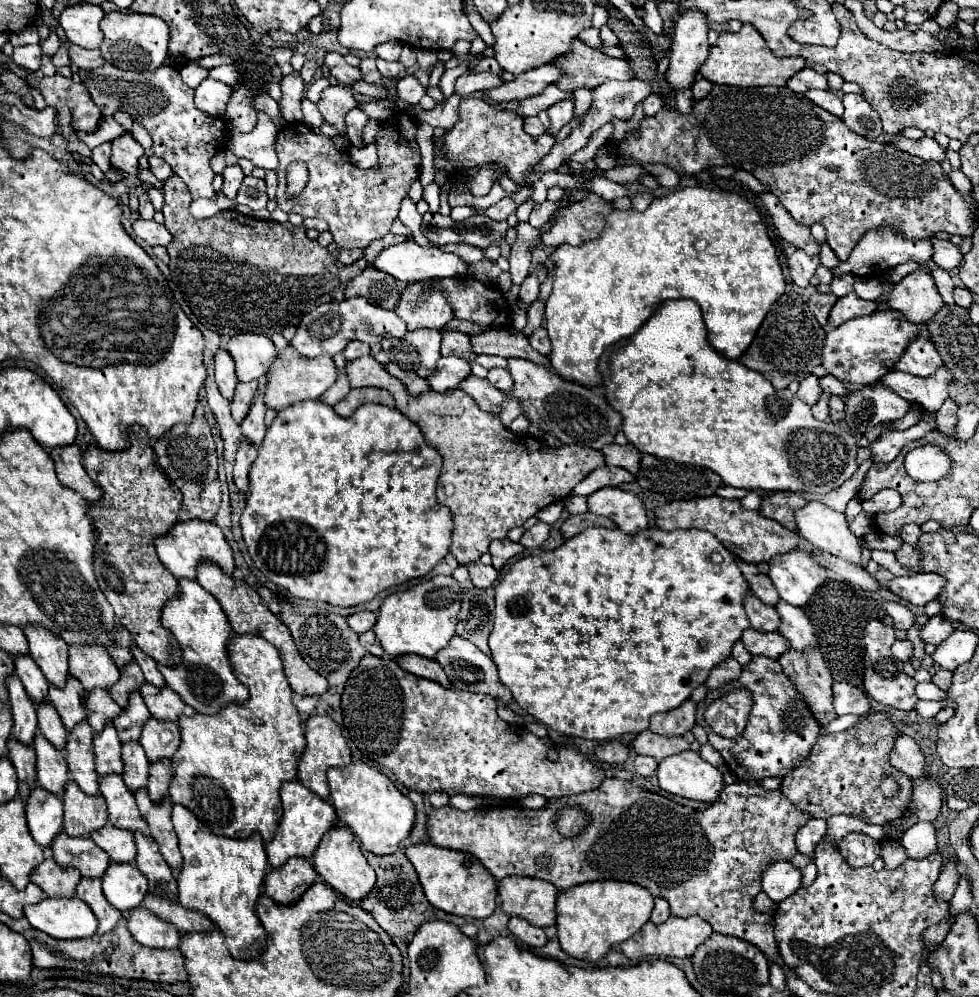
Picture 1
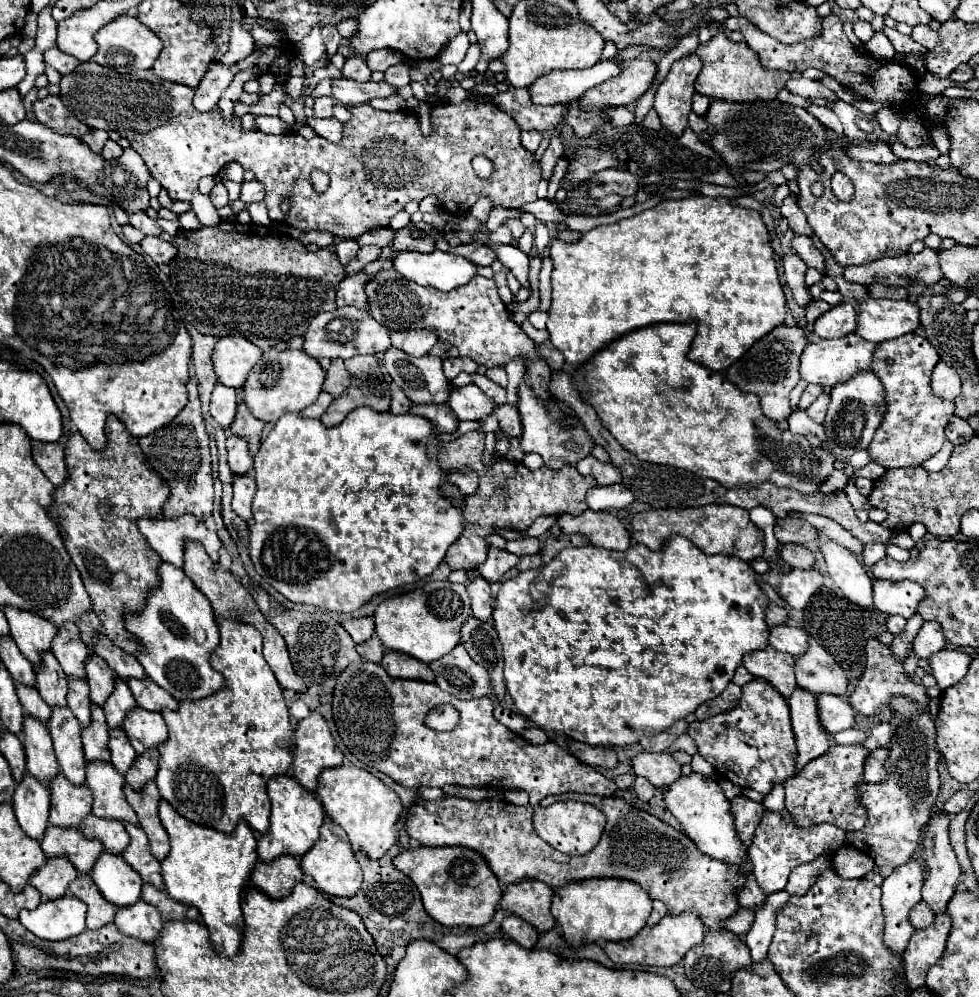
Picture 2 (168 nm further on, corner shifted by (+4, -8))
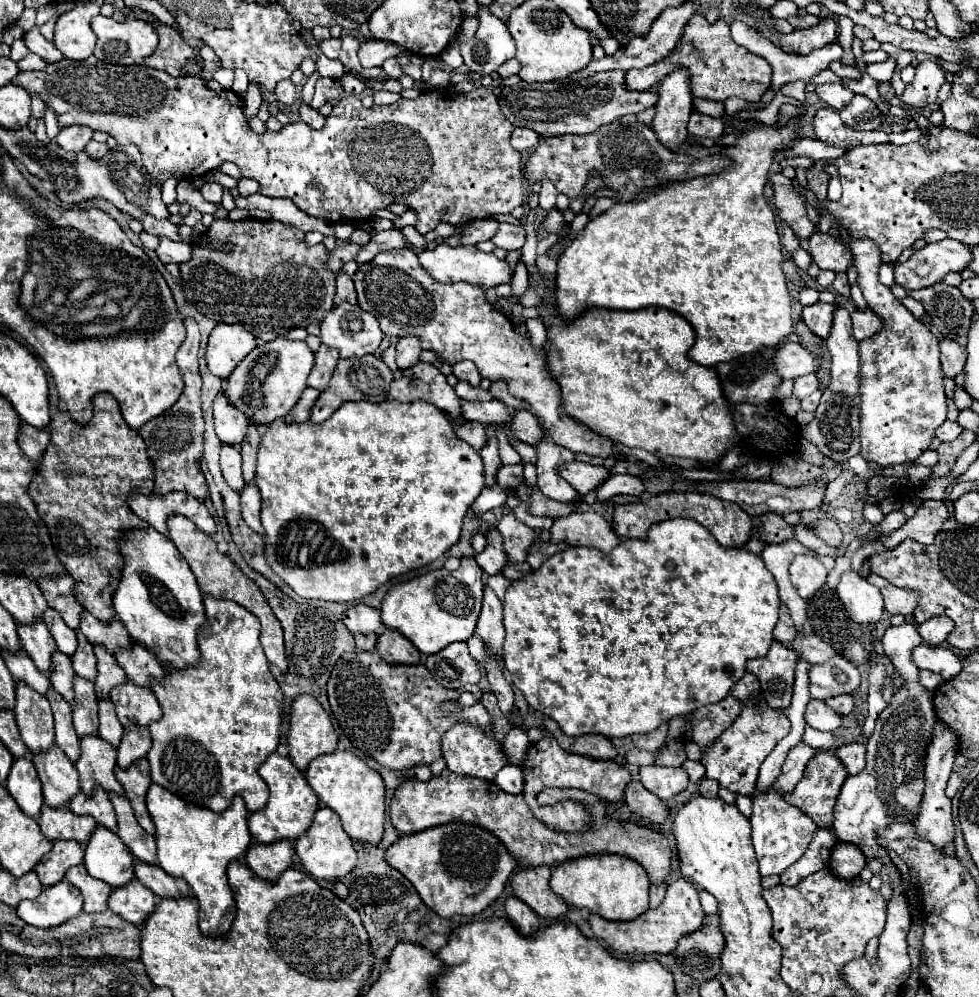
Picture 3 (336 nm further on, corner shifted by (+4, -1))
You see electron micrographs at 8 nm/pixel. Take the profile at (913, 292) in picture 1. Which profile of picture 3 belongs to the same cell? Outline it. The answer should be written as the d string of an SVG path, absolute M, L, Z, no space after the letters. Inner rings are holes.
M871 307L855 309L851 313L851 319L853 319L853 337L859 341L873 337L879 327L883 329L883 319Z

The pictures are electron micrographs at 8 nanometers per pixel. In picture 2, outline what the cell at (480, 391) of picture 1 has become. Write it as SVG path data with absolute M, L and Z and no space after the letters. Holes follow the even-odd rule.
M497 406L495 412L493 412L499 420L499 426L501 430L507 434L507 436L521 436L523 432L523 426L521 426L521 418L519 418L519 410L515 406Z

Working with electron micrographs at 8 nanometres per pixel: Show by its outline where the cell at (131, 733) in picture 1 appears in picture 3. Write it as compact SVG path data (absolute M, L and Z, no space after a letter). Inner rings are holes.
M95 647L95 655L97 655L97 671L99 671L99 677L95 681L95 693L99 699L109 699L109 691L125 683L127 677L123 669L117 665L115 657L107 653L103 647Z

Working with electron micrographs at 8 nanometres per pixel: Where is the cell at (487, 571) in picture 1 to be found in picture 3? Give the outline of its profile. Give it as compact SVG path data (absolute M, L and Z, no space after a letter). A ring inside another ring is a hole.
M485 585L485 589L483 589L483 607L481 607L481 615L479 615L475 631L481 635L481 639L489 647L489 651L499 655L499 659L501 659L503 639L505 639L503 605L489 585Z

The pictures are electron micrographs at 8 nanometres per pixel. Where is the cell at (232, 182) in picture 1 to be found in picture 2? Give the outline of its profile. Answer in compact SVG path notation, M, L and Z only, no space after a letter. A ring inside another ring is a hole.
M217 182L217 184L215 184L215 188L211 190L209 198L211 198L211 202L213 202L213 206L215 206L215 208L221 208L221 206L227 206L227 204L229 204L227 190L225 190L223 182Z

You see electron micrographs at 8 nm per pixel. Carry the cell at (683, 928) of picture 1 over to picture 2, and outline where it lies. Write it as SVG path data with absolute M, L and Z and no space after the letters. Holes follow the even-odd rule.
M691 908L681 914L667 914L657 926L645 926L631 940L625 942L605 942L605 954L619 966L639 964L639 966L675 966L683 960L689 948L703 942L705 926L699 914Z

